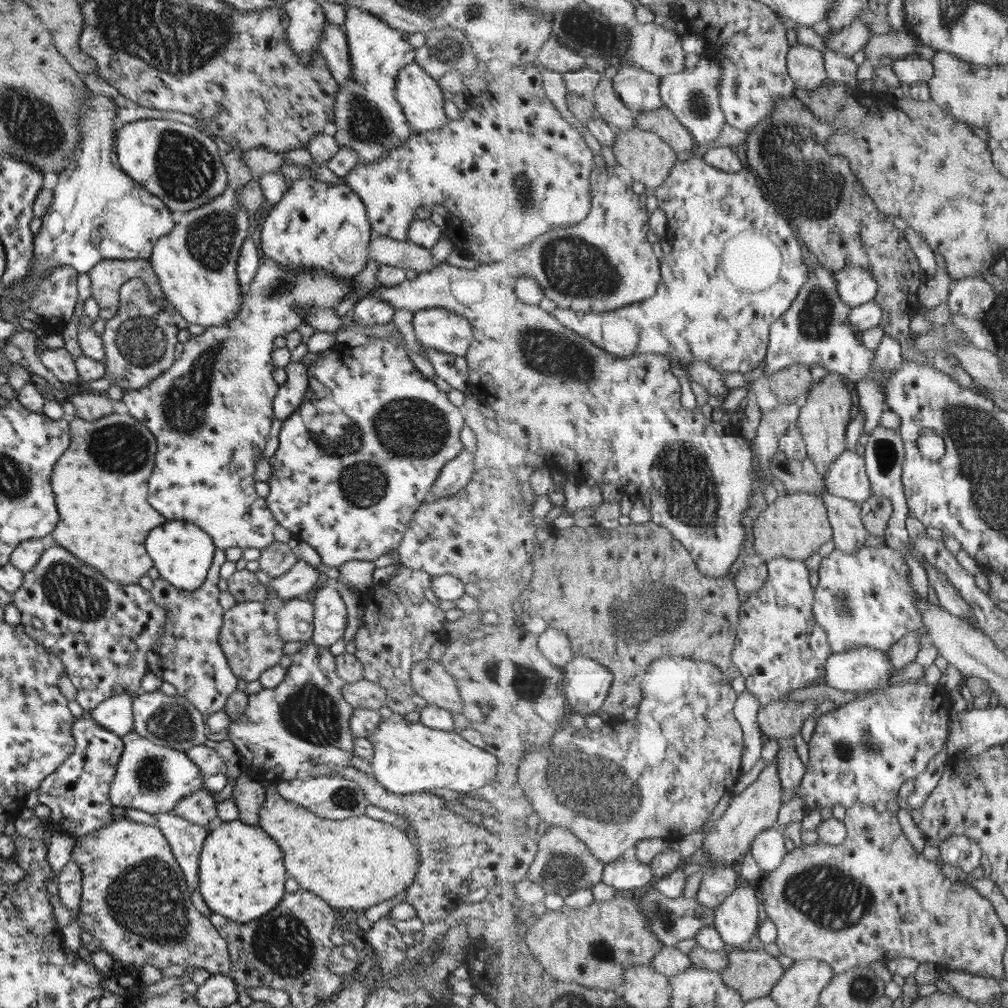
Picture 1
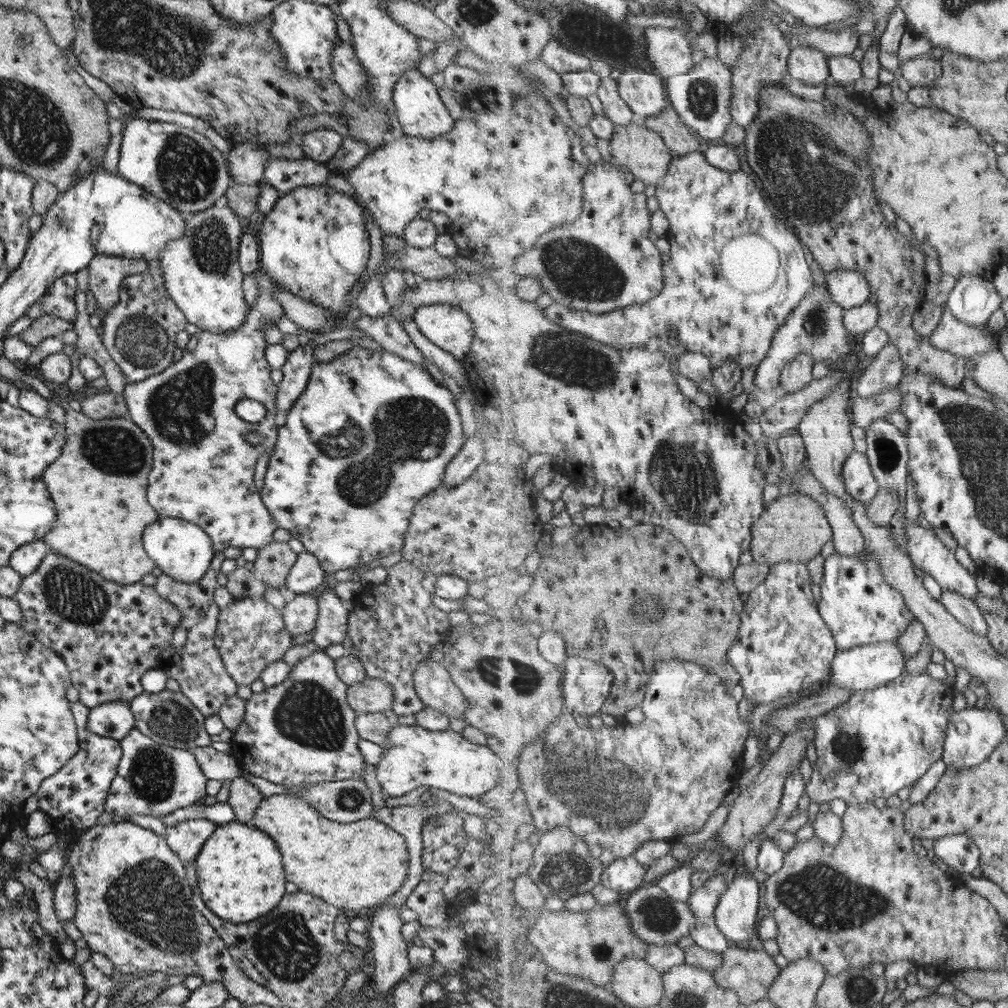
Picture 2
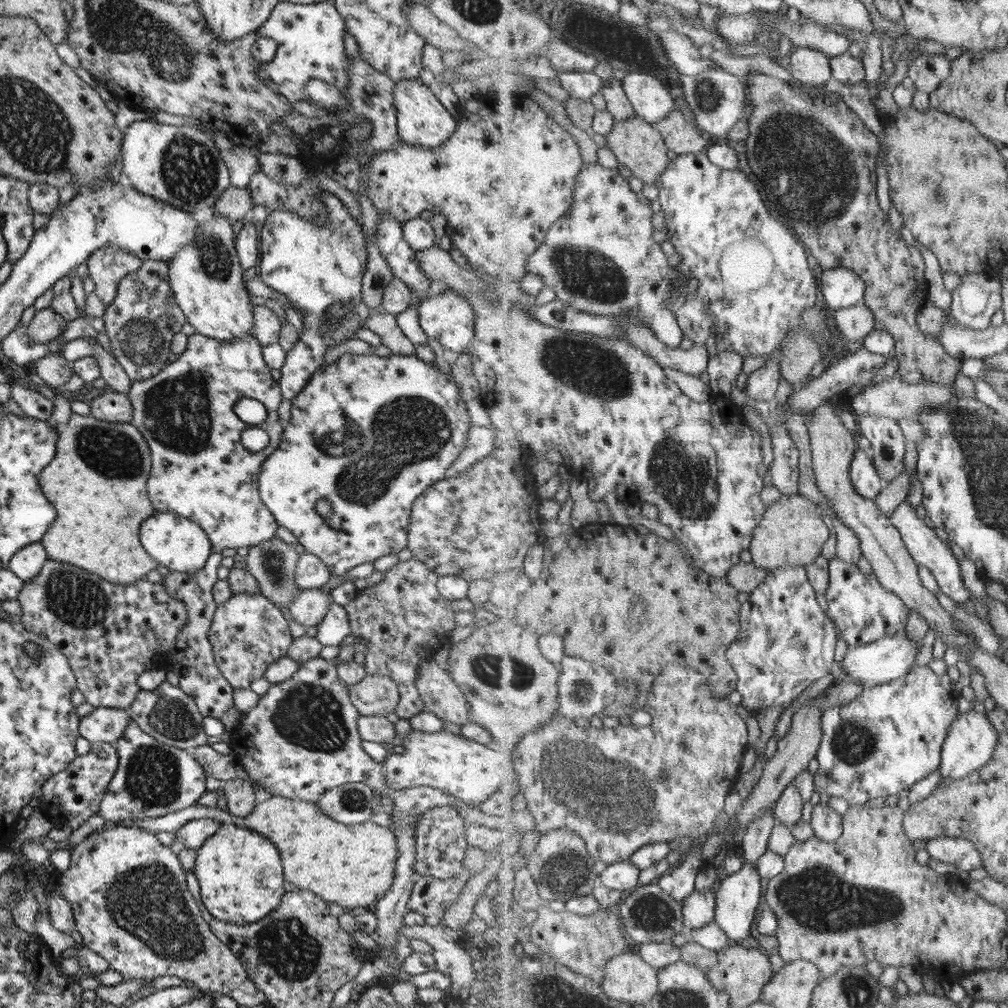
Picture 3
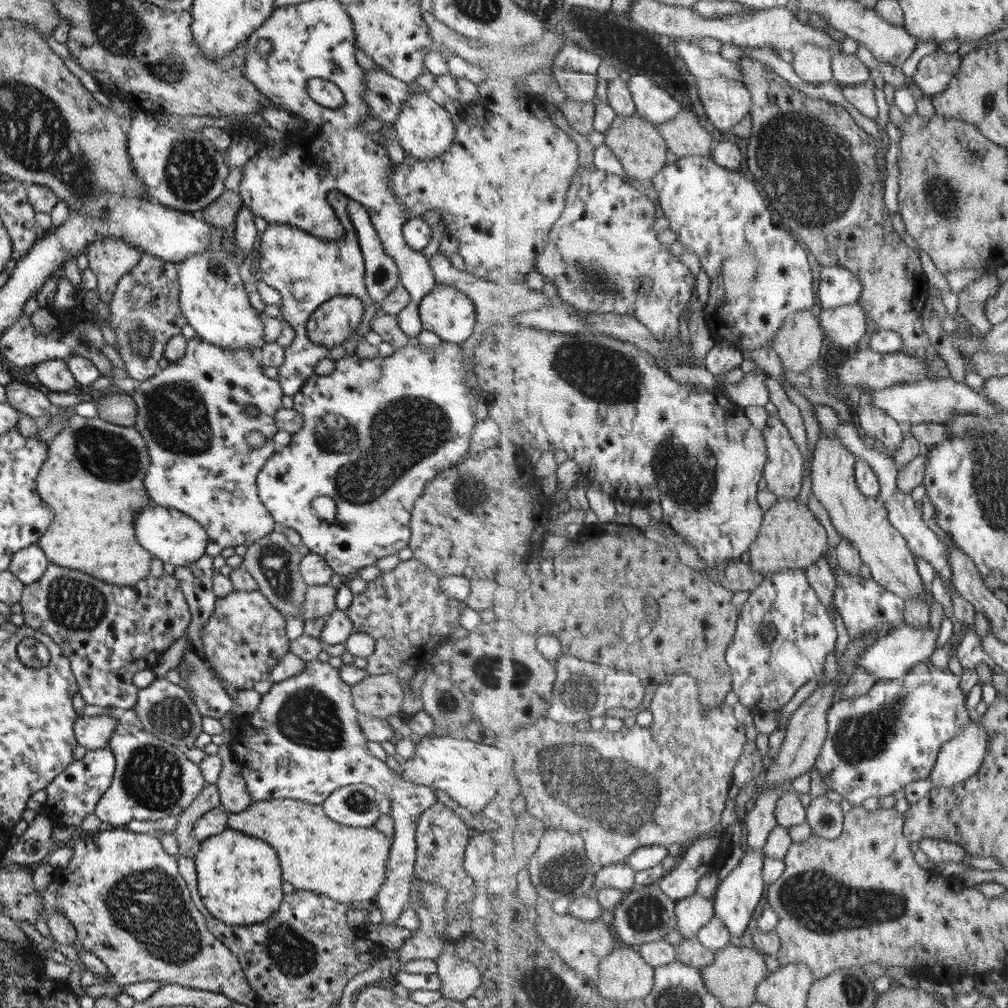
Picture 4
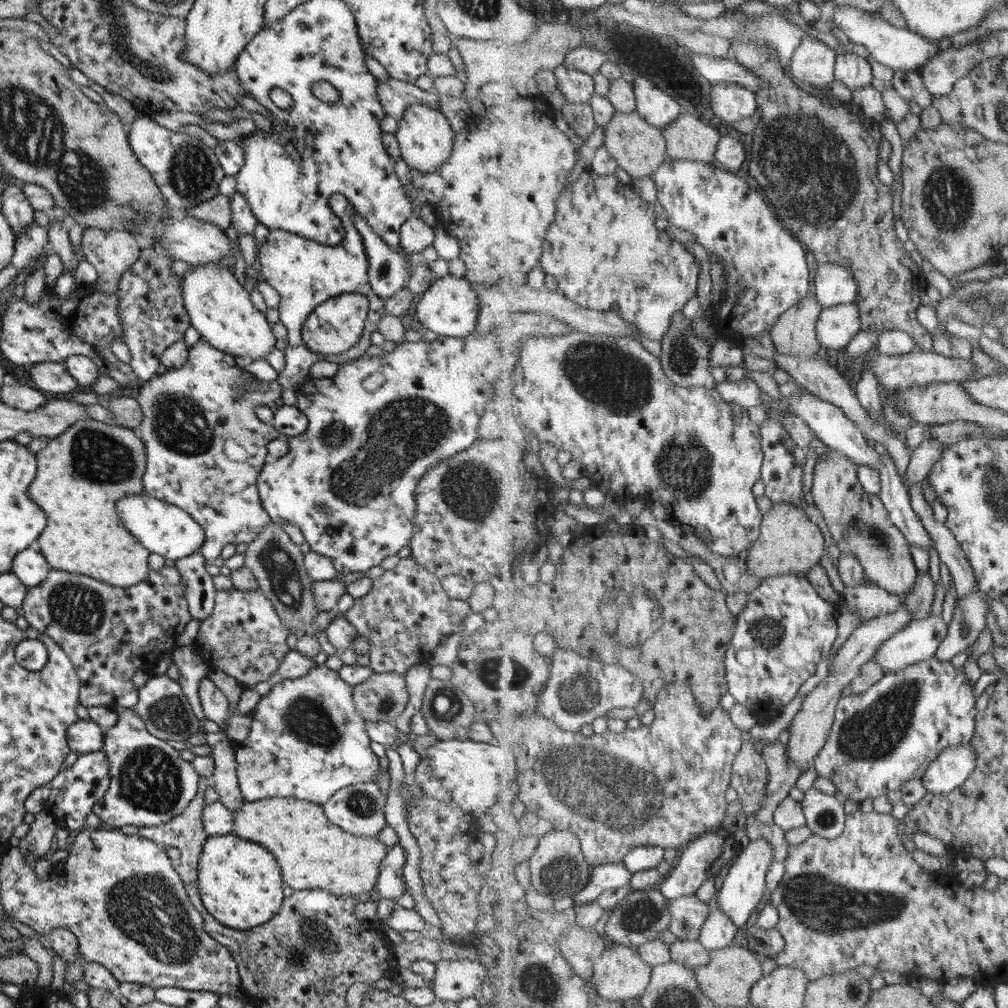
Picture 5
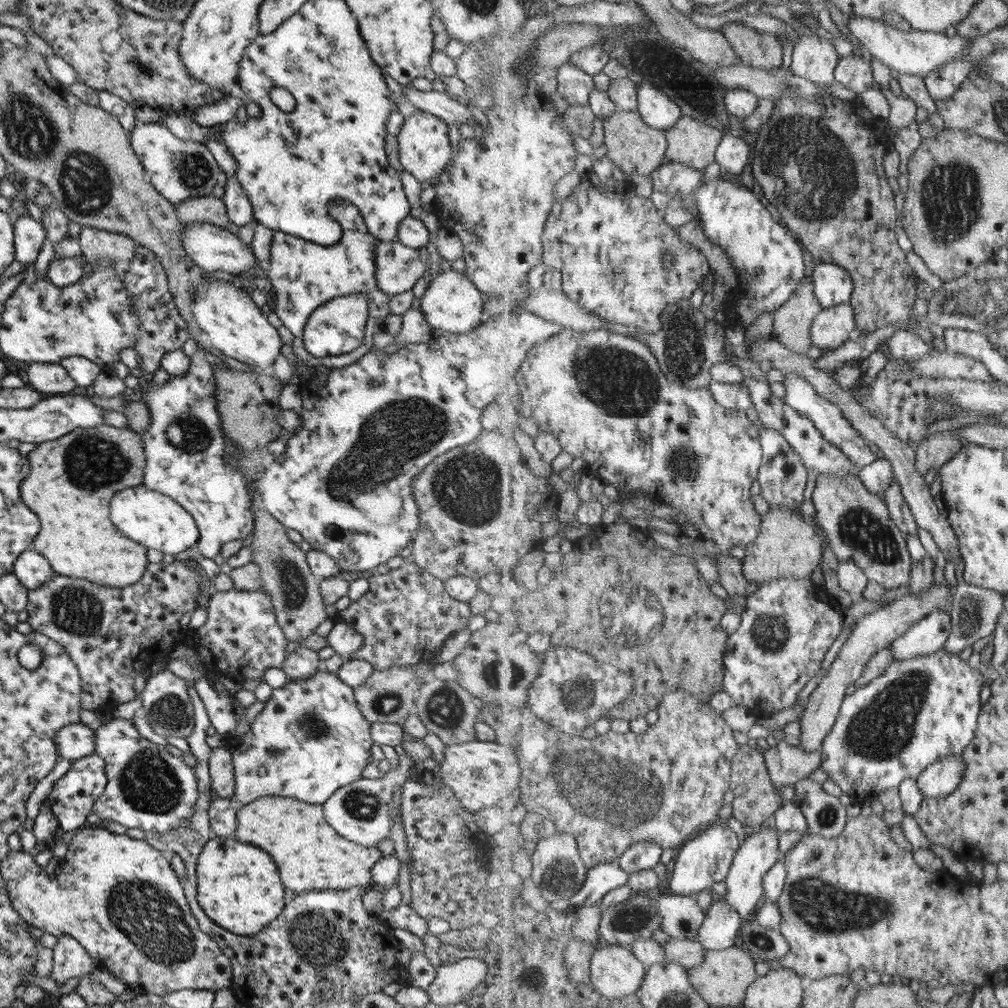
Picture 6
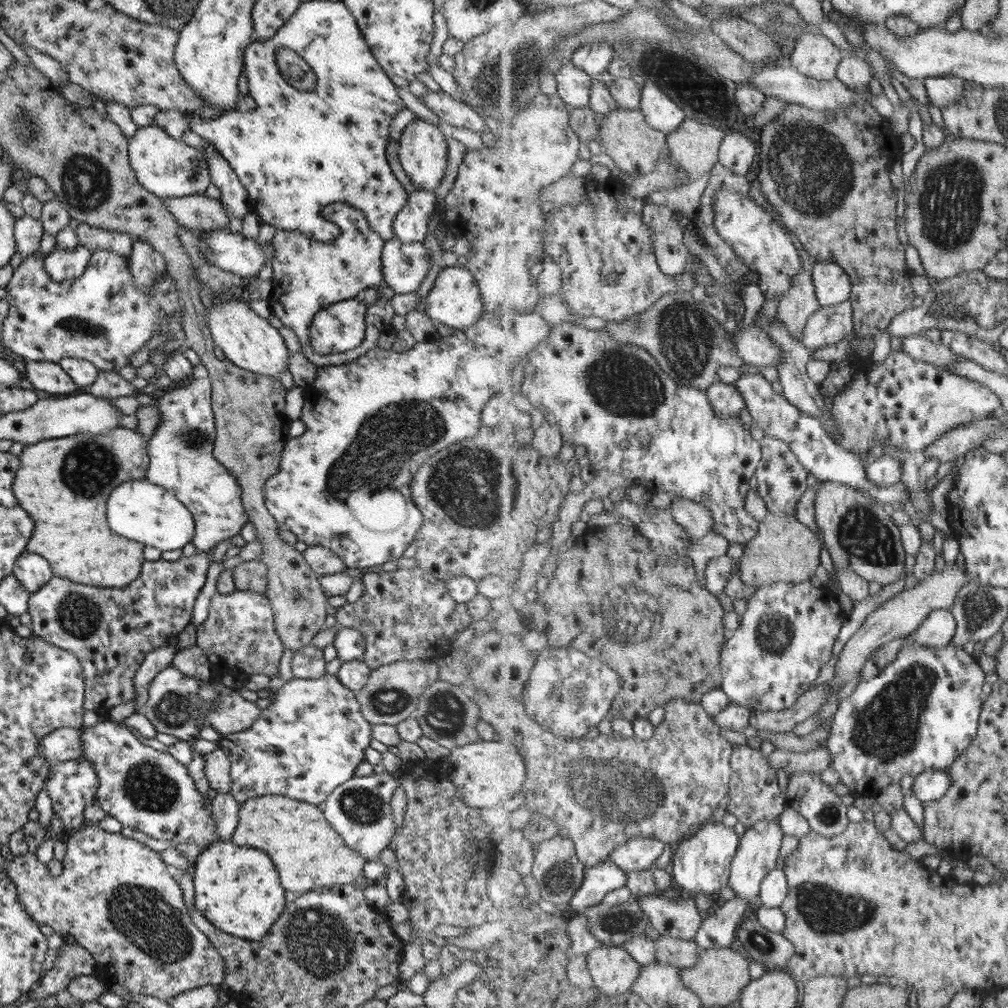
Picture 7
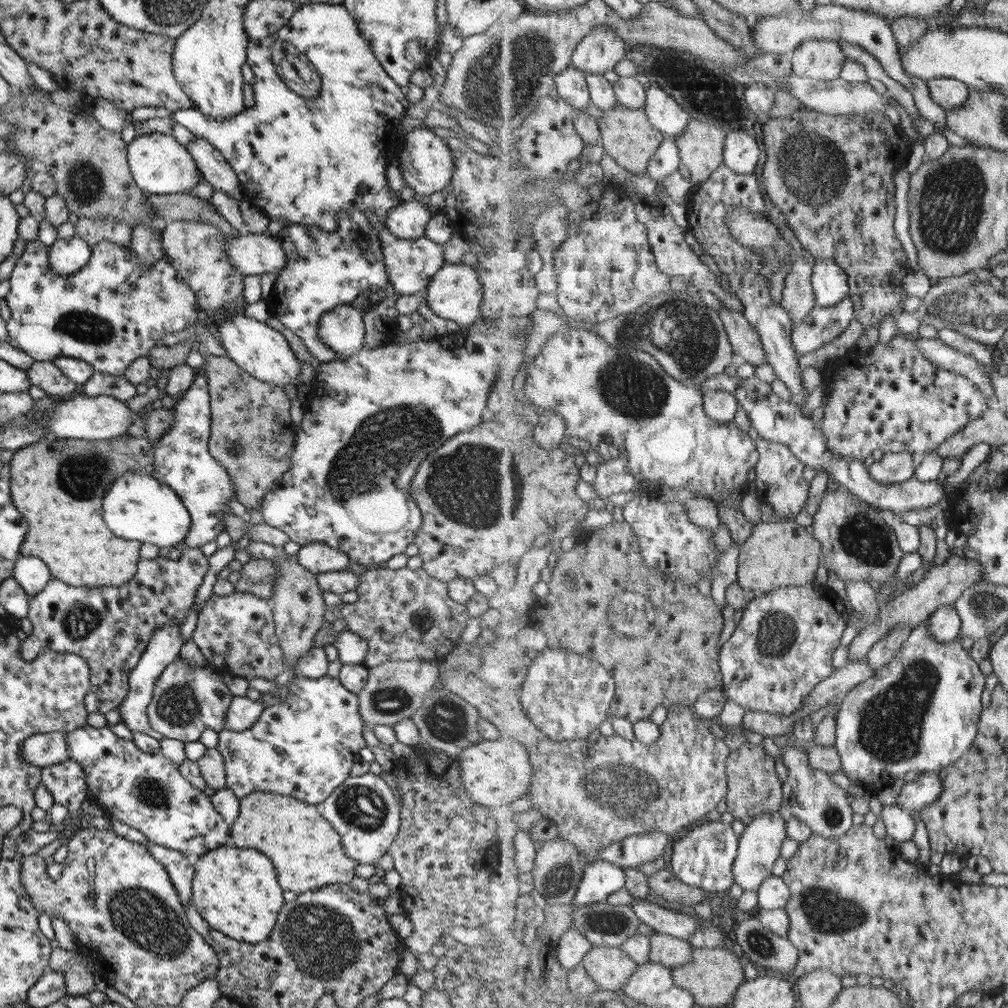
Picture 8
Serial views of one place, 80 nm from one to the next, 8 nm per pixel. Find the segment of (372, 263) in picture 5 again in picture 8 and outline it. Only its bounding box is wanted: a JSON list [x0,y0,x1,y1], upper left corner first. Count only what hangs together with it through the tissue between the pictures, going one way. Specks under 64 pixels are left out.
[364,212,445,296]

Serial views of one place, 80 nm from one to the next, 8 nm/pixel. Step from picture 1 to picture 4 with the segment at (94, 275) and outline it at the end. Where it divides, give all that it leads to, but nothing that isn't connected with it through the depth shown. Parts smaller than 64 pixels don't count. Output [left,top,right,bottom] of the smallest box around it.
[87,238,140,303]

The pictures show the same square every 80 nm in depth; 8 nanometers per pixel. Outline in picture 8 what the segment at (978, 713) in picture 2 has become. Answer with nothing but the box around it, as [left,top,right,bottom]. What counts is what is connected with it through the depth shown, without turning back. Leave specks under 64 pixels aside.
[898,772,943,812]

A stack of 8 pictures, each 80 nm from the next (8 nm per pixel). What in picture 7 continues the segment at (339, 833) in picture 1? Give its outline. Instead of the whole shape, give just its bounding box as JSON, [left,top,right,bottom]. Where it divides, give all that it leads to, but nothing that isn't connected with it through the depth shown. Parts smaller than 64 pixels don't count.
[230,795,364,895]

